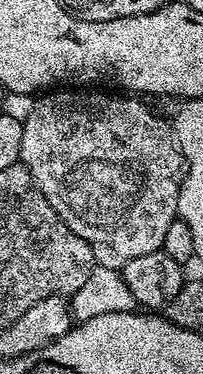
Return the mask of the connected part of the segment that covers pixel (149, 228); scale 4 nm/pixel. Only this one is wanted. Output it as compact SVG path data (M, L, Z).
M54 89L39 94L32 113L22 123L20 162L29 169L32 181L44 193L48 205L56 209L60 221L76 237L88 241L95 264L121 269L132 257L162 250L168 225L178 213L184 160L173 126L149 111L141 98L126 93L105 95L98 90L102 89Z

